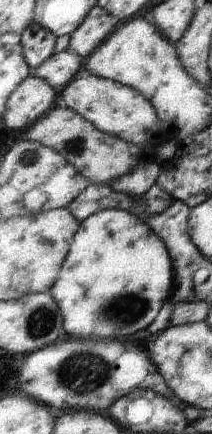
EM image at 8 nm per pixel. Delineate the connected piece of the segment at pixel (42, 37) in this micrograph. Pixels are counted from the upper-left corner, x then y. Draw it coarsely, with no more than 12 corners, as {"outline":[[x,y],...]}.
{"outline":[[33,23],[21,34],[23,58],[32,70],[51,55],[57,35]]}

